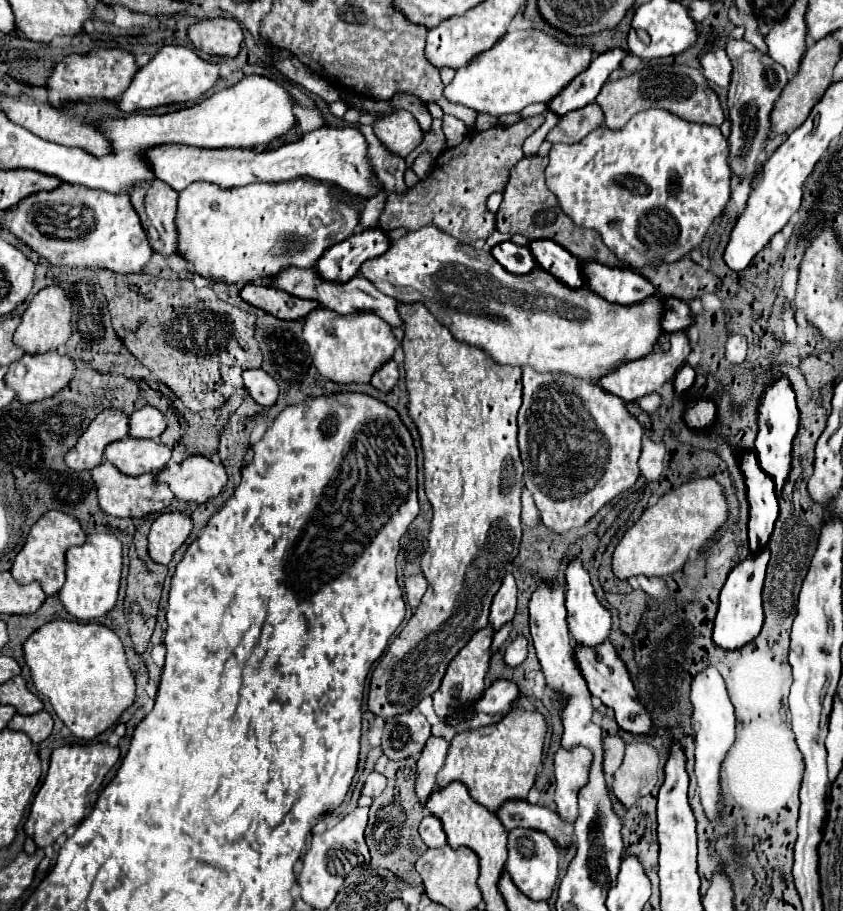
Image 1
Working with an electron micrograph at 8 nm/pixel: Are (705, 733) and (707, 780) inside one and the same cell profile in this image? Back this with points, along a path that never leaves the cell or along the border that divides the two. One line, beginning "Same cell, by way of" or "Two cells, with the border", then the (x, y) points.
Same cell, by way of (704, 756)

